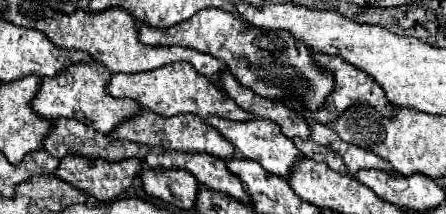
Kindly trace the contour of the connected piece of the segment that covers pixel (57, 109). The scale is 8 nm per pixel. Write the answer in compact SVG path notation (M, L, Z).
M100 63L66 67L64 73L42 79L40 91L32 101L32 109L44 119L52 121L60 117L70 117L88 127L94 127L96 131L102 131L104 135L110 135L110 131L118 123L124 123L128 117L136 117L140 113L140 105L134 99L114 99L112 95L108 95L106 91L108 83L110 71Z

